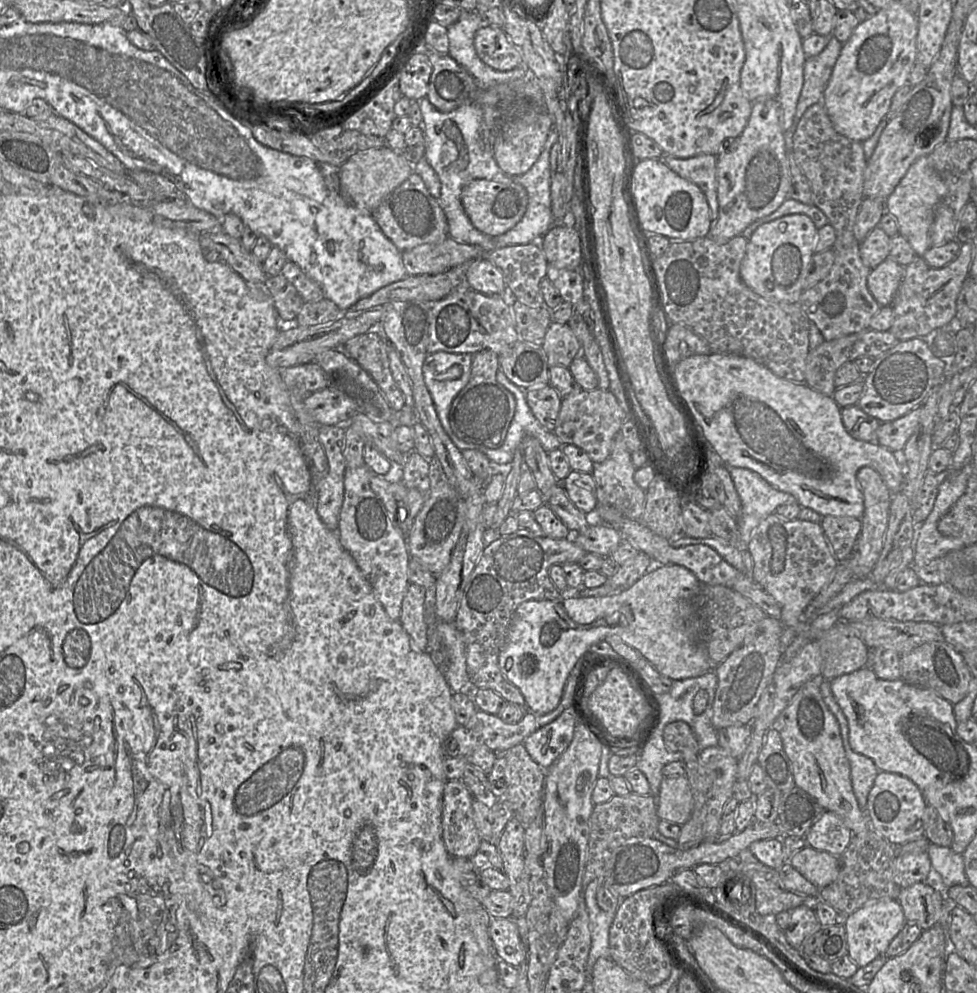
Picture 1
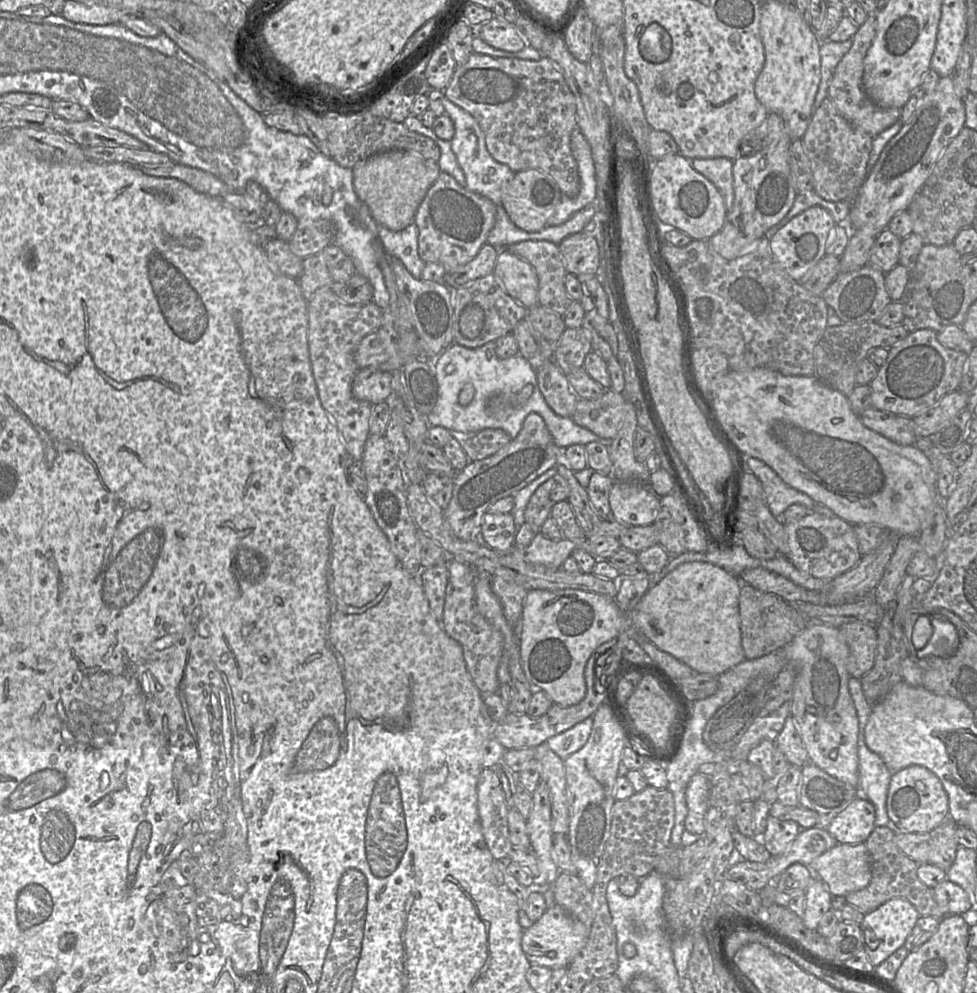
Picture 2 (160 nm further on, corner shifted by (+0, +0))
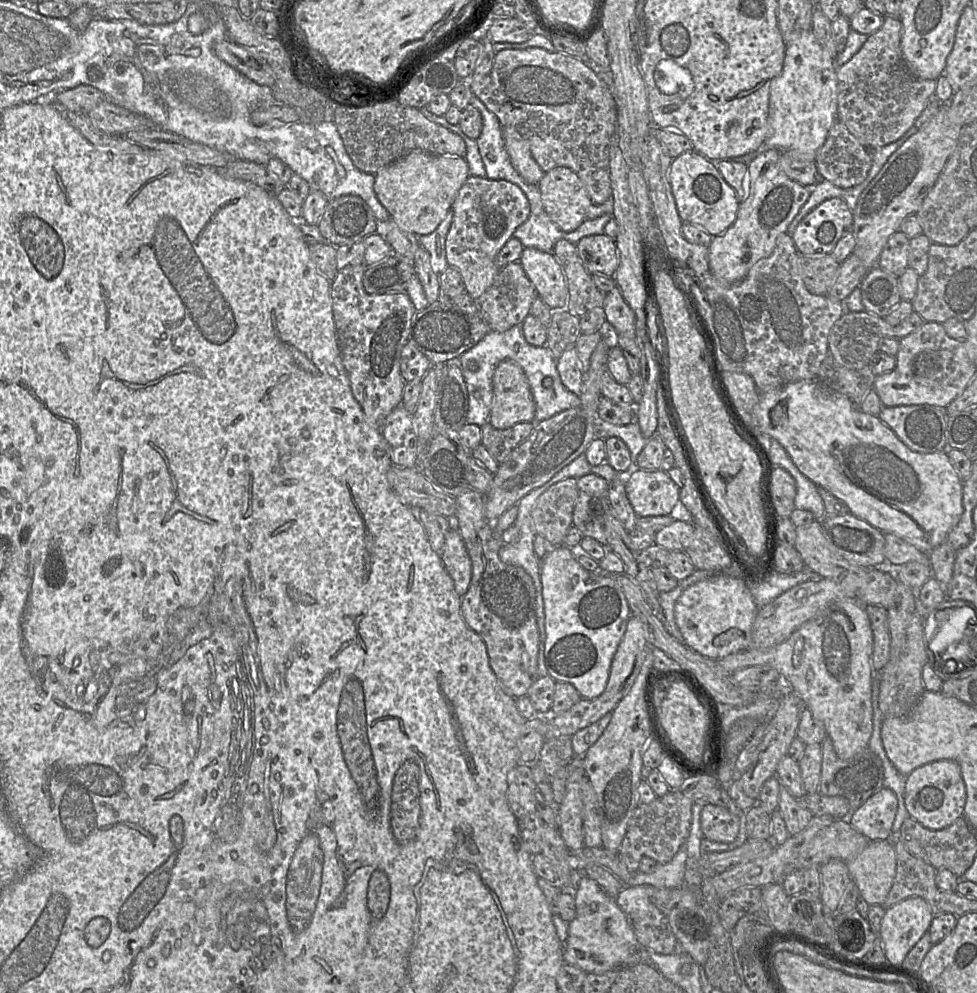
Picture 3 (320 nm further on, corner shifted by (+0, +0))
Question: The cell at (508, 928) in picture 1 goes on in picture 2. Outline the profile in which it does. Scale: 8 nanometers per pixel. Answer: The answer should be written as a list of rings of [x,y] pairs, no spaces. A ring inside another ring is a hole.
[[[551,905],[537,921],[524,929],[521,947],[531,966],[566,968],[585,946],[589,932],[588,925],[572,918],[559,905]]]

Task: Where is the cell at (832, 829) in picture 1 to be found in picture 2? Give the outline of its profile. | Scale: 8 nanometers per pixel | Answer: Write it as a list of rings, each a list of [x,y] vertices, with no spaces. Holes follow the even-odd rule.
[[[858,796],[835,816],[826,829],[838,844],[864,843],[876,827],[875,818],[874,805]]]

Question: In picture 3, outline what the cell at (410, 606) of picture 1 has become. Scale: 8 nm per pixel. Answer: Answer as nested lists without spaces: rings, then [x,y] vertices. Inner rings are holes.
[[[457,528],[451,529],[440,552],[441,559],[451,576],[456,593],[463,597],[467,592],[472,574],[471,559]]]

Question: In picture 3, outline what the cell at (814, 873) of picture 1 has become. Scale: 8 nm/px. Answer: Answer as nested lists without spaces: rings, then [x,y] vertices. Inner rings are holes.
[[[873,840],[853,859],[847,860],[852,882],[869,905],[882,905],[896,875],[896,853],[889,840]]]

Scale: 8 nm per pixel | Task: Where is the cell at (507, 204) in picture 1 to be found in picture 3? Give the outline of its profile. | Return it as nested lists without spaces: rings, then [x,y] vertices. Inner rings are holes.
[[[600,162],[596,163],[595,171],[581,173],[583,176],[569,168],[557,167],[547,171],[538,183],[545,214],[564,232],[574,231],[586,221],[585,215],[590,207],[611,199],[610,169],[601,165]]]

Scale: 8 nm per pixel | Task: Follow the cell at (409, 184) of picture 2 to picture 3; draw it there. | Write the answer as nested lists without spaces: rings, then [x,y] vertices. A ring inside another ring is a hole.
[[[412,151],[383,167],[374,176],[374,192],[389,218],[401,230],[424,236],[433,232],[446,218],[459,189],[471,175],[462,156]]]

